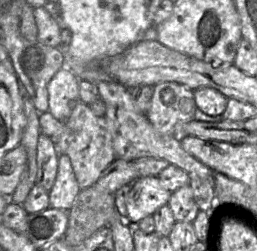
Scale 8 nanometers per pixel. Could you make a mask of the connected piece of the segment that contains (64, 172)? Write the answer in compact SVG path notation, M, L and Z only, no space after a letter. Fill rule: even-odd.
M60 155L55 183L49 191L50 207L69 211L80 191L69 157Z

